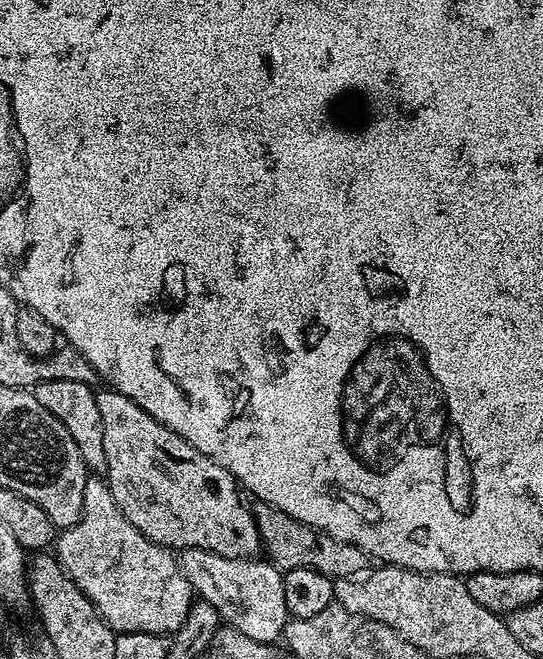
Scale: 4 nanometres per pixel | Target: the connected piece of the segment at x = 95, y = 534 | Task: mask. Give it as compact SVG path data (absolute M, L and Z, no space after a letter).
M96 474L89 475L86 490L82 494L80 520L55 537L54 555L64 568L64 573L76 583L82 594L86 594L86 598L90 598L98 614L112 627L113 632L145 632L167 637L176 633L182 622L186 622L186 614L194 603L194 593L180 570L177 557L161 544L146 538L138 526L130 523L126 514L118 510L118 502L114 502L114 494L110 494L107 479Z

